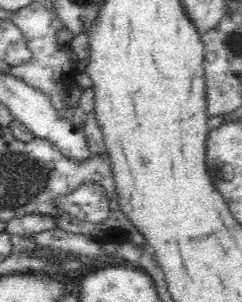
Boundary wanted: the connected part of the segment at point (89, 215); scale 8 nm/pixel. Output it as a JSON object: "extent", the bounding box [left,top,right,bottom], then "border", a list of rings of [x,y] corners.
{"extent":[53,181,110,222],"border":[[[87,181],[70,195],[53,199],[58,211],[86,222],[100,222],[110,215],[110,200],[103,186]]]}

